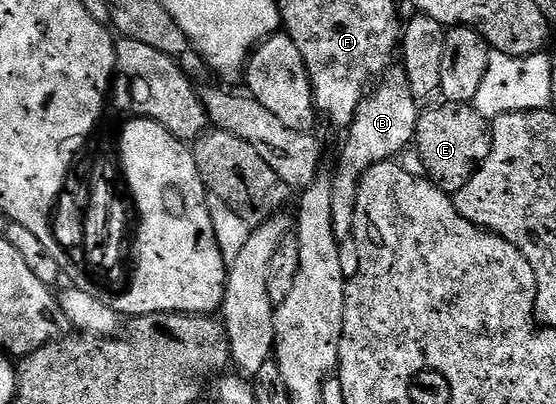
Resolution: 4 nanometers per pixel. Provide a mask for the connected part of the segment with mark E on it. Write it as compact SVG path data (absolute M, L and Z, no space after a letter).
M440 103L417 118L415 150L430 181L444 193L455 194L475 175L491 151L493 135L490 122L469 103Z

